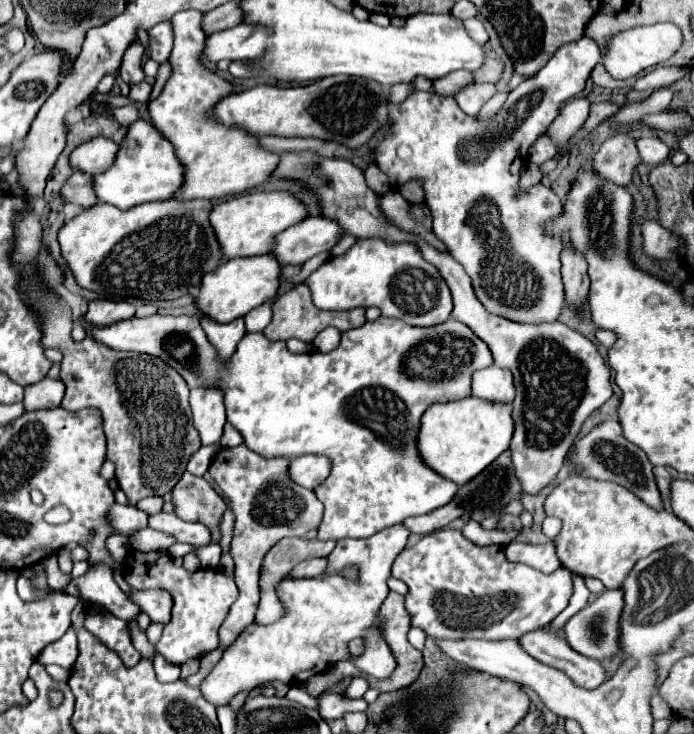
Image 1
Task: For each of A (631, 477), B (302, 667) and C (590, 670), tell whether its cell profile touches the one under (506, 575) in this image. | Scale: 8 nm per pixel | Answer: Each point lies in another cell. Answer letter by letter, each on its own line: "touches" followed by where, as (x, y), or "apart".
A: apart
B: touches (395, 559)
C: touches (533, 630)

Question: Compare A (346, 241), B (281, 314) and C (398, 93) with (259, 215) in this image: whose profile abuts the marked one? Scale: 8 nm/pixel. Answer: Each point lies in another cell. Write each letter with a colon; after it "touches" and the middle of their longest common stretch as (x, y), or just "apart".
A: apart
B: apart
C: apart

